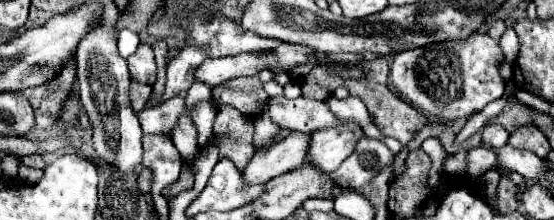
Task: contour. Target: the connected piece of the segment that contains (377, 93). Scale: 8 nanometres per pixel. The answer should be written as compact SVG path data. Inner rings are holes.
M375 58L375 60L363 60L363 62L359 62L357 64L359 68L363 68L365 70L365 78L357 78L357 80L351 80L351 78L345 78L347 82L345 82L345 86L349 88L349 92L353 94L353 96L359 96L365 104L367 104L367 110L369 110L369 114L373 116L373 122L375 122L375 126L385 134L385 136L391 136L391 138L395 138L395 140L399 140L401 144L403 144L403 150L397 154L397 158L395 158L395 162L393 162L393 176L401 176L403 174L403 170L405 170L405 158L407 158L407 154L409 154L409 142L415 138L415 134L419 132L419 130L423 130L427 124L429 124L429 120L419 112L419 110L415 110L413 106L409 106L405 100L401 100L399 96L395 96L391 90L389 90L389 86L387 86L387 76L389 76L389 62L385 60L385 58Z

